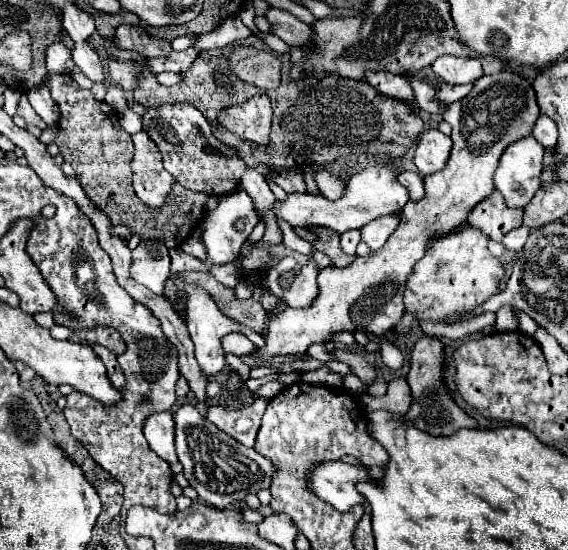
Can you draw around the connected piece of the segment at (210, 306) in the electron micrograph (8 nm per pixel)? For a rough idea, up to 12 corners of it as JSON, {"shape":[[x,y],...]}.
{"shape":[[185,285],[187,329],[207,377],[225,365],[221,337],[233,331],[263,347],[263,335],[227,317],[215,301]]}

